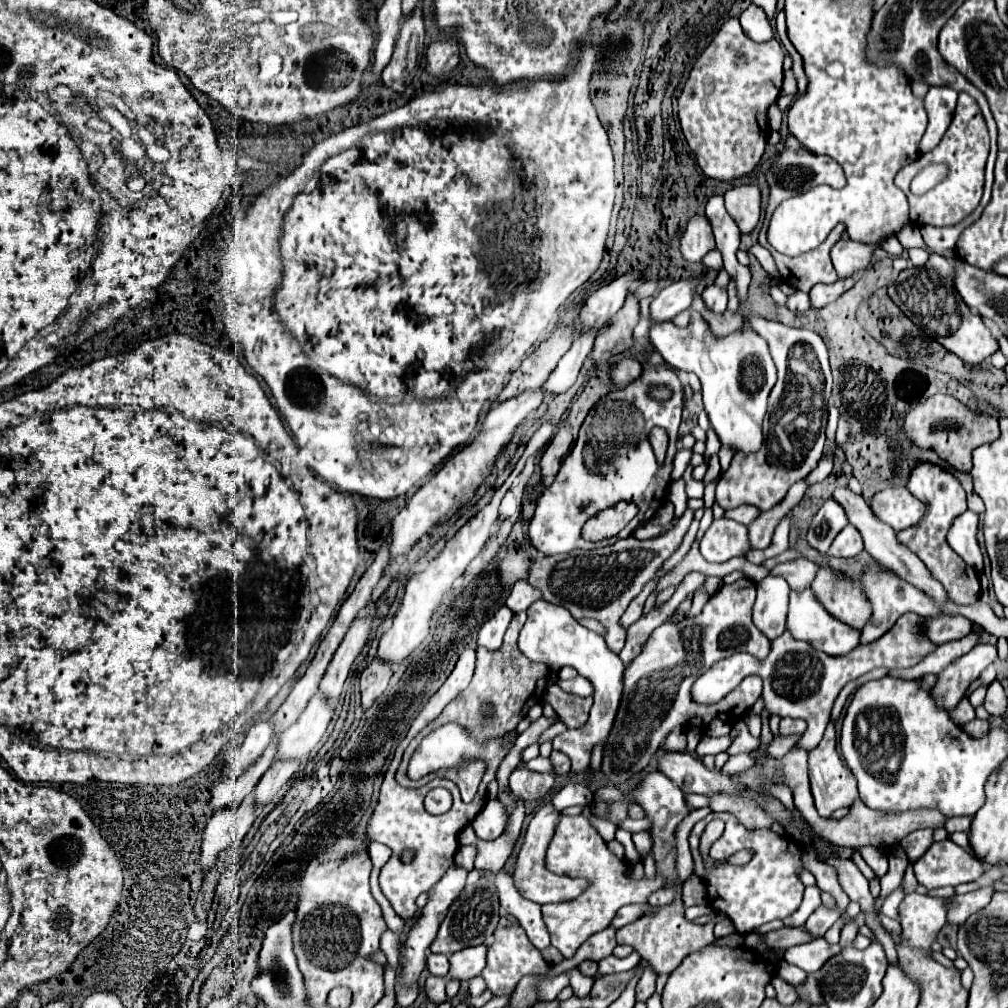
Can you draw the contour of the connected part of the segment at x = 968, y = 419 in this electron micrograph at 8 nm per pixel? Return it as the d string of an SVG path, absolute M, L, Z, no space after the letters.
M937 393L937 395L929 397L927 401L915 405L905 415L903 431L907 433L911 443L917 443L919 449L933 449L953 469L969 473L973 449L977 449L983 443L995 441L999 437L999 423L997 423L997 417L993 417L985 411L973 413L961 401L957 401L955 397Z

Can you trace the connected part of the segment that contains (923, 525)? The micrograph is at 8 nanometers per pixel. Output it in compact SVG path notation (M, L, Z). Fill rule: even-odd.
M919 463L911 473L907 489L921 503L925 503L927 513L923 515L923 519L917 525L913 525L913 527L909 527L905 531L899 531L897 539L903 545L907 545L927 565L927 569L933 573L933 577L937 581L943 583L943 587L947 589L947 593L949 593L953 603L959 603L959 605L975 603L979 599L979 593L981 593L979 577L977 577L975 569L965 565L965 561L945 541L945 535L947 535L951 523L955 521L955 517L959 517L961 513L967 511L967 499L965 499L965 491L963 491L961 483L951 473L943 471L937 465Z

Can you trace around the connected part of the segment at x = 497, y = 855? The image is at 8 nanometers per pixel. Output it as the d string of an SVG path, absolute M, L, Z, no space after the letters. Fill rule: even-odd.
M509 787L505 789L507 795L511 797L511 801L515 803L513 807L513 821L509 823L509 827L505 829L505 833L497 839L497 841L483 841L475 835L475 831L471 825L467 825L461 833L459 833L459 843L461 845L473 845L477 849L477 859L475 859L475 869L485 869L491 873L497 873L505 861L509 859L513 845L521 833L521 825L525 819L525 803L523 799L519 799Z

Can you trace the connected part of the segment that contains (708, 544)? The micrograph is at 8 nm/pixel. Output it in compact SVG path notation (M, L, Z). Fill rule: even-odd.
M733 519L713 521L701 539L701 555L709 563L725 563L749 551L747 527Z

